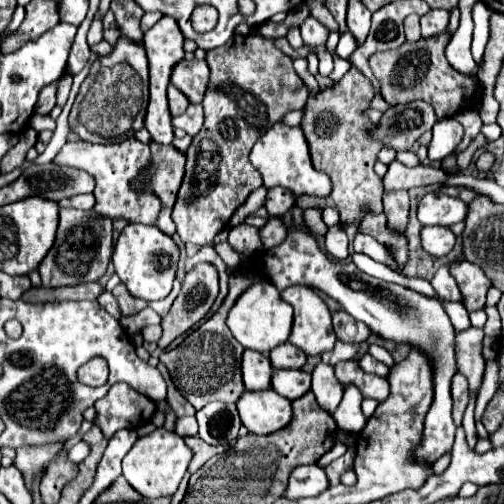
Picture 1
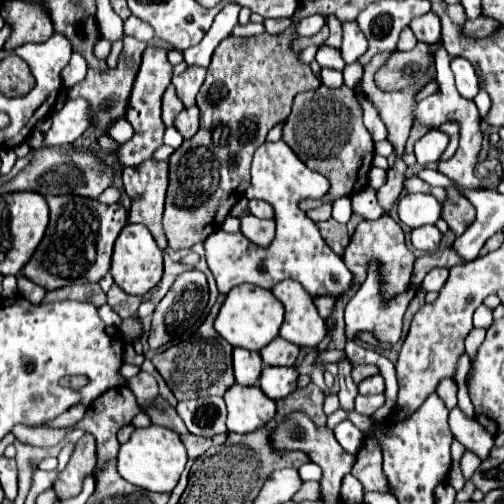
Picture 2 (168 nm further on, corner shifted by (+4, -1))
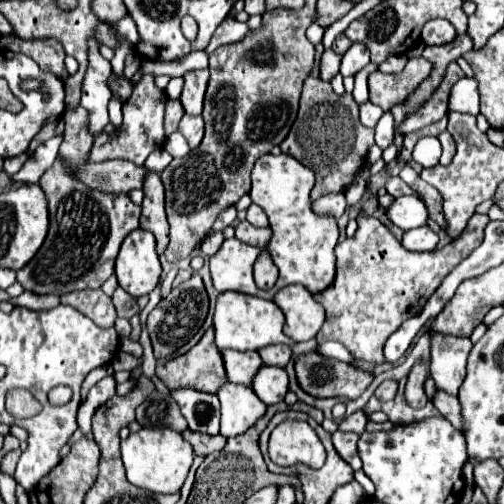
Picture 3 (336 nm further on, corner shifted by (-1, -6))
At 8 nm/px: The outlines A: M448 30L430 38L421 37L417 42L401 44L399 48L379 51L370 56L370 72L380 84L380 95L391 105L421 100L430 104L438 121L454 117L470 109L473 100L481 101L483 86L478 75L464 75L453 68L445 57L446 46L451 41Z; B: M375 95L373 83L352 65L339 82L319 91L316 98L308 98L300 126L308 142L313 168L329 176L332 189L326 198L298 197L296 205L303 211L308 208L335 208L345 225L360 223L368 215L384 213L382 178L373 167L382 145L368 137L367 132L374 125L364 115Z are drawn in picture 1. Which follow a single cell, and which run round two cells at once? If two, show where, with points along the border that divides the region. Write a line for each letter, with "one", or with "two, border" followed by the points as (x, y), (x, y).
A: one
B: one

